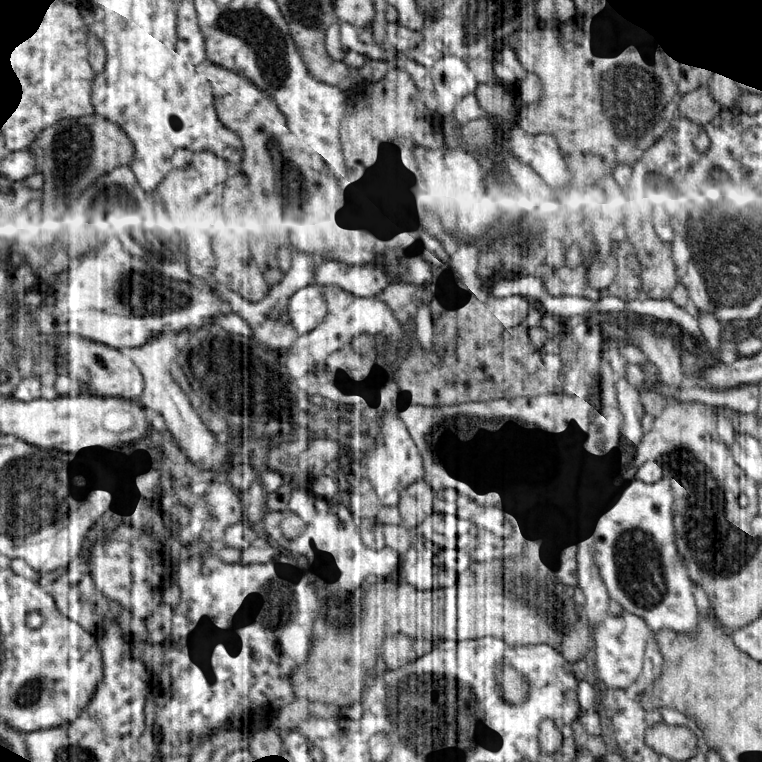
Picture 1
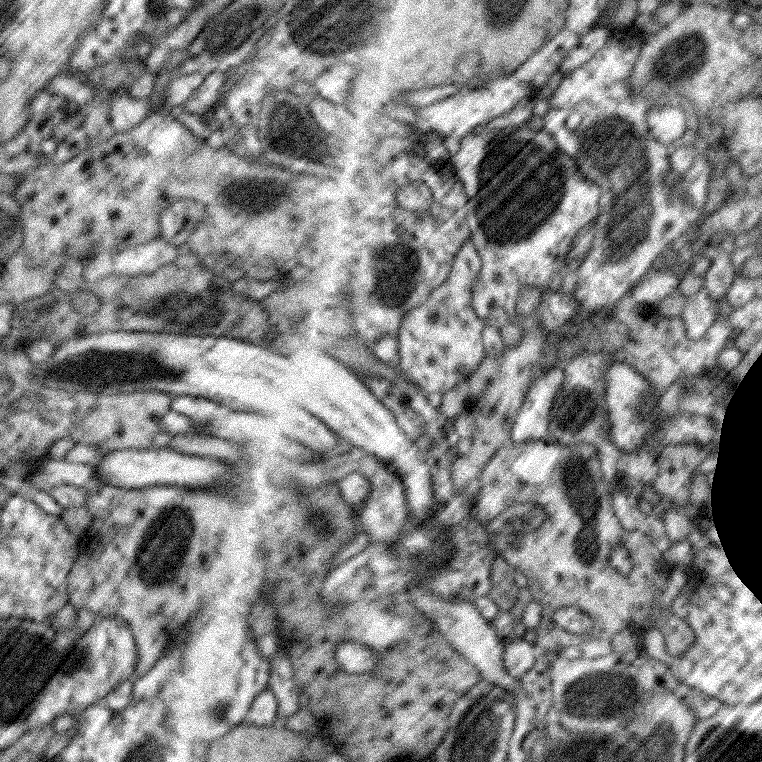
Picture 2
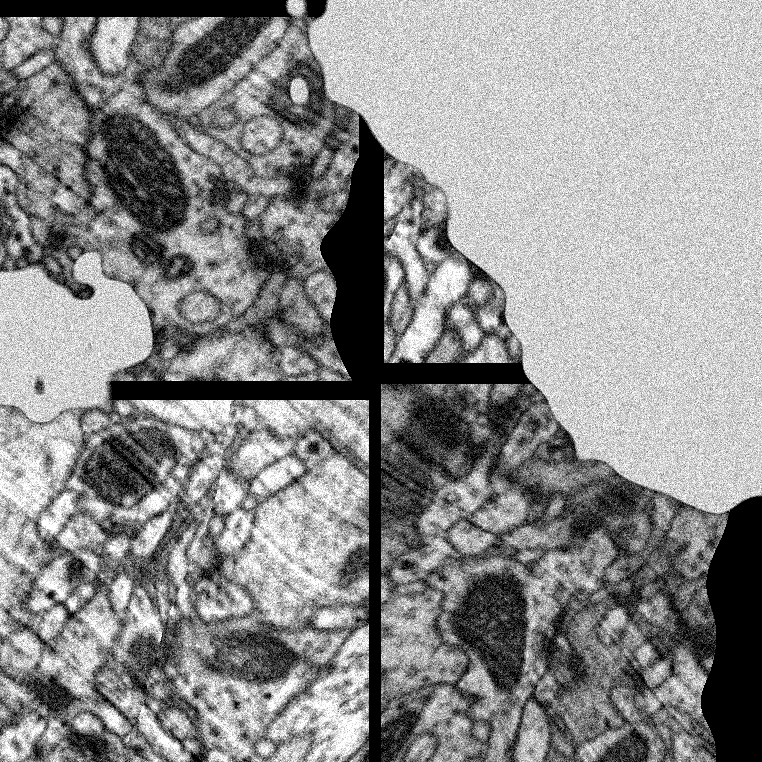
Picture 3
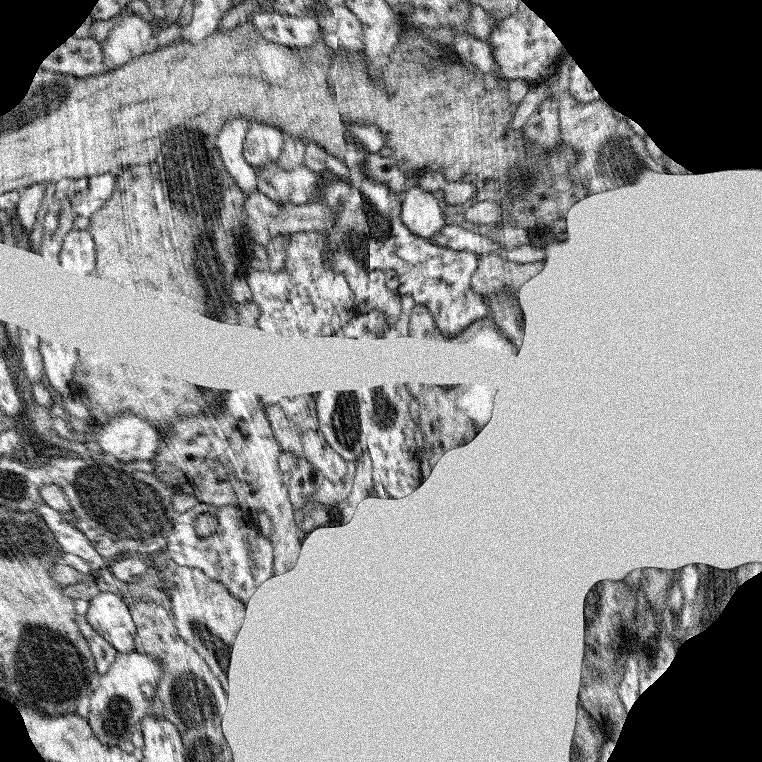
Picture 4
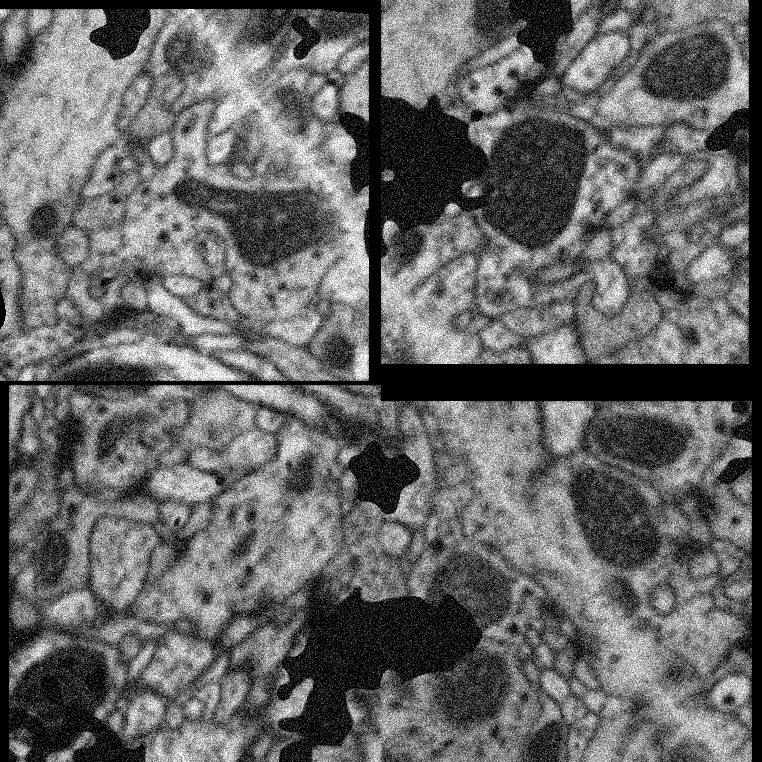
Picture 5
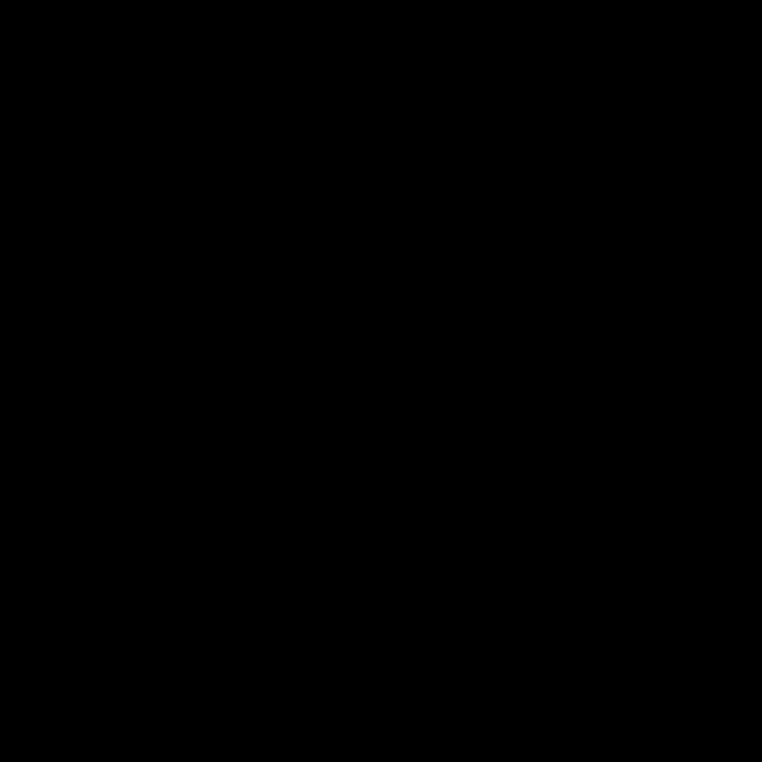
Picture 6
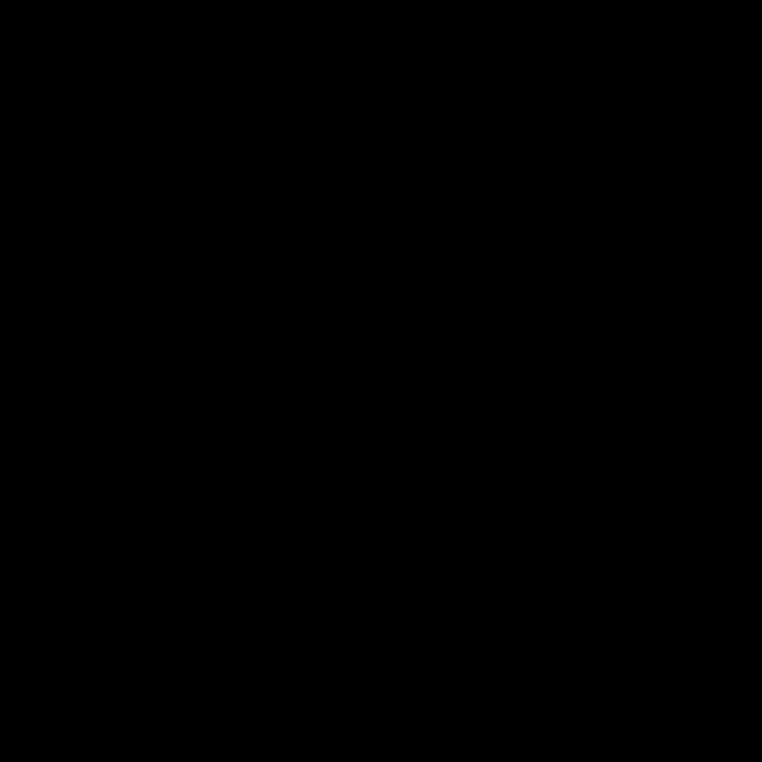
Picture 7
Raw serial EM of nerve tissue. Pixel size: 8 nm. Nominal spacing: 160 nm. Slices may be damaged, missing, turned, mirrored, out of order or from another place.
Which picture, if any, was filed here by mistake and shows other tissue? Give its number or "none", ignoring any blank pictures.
none

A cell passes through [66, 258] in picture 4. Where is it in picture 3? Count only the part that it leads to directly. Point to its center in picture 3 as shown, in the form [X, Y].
[236, 529]

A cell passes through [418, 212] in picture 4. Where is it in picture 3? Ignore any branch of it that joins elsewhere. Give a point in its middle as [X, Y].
[529, 754]

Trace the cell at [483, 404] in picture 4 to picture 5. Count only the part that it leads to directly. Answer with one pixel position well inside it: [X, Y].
[504, 432]

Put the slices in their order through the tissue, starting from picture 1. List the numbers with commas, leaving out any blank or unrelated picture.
1, 2, 5, 3, 4

